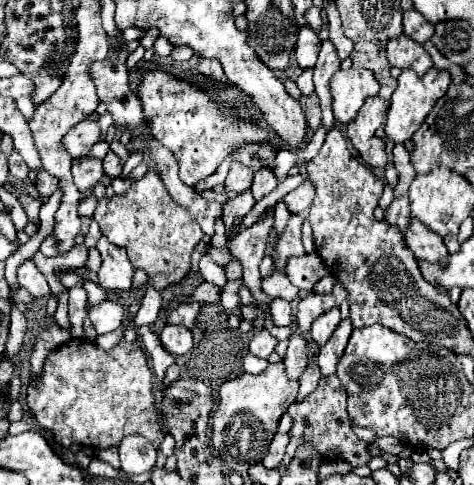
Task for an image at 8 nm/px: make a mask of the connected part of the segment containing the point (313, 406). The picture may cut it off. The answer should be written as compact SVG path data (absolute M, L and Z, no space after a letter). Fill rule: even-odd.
M331 375L327 379L321 379L317 391L313 391L307 399L303 399L301 403L293 403L289 409L289 415L293 417L293 429L291 429L291 441L287 445L287 453L283 457L283 463L287 465L291 459L293 459L293 453L295 453L295 447L299 445L301 437L303 439L309 439L315 449L325 455L327 451L333 451L341 461L347 461L351 463L353 467L359 467L359 465L367 465L369 461L369 453L367 453L367 443L365 441L359 441L353 431L351 431L351 425L349 425L349 415L347 415L347 391L345 387L339 383L337 375Z

